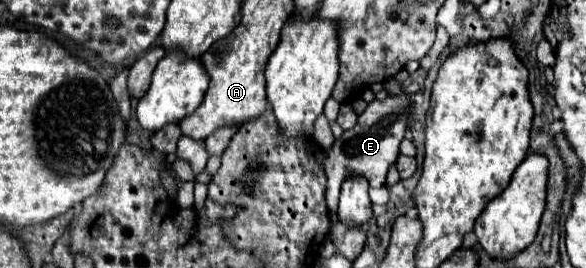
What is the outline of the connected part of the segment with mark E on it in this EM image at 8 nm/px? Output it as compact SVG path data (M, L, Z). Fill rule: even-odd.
M389 96L387 100L379 102L373 100L365 112L357 118L355 128L343 132L329 150L325 150L323 168L327 174L327 206L331 212L337 210L339 188L349 176L365 176L373 188L385 184L387 170L395 164L399 156L399 144L407 130L407 120L411 114L411 102L407 98Z

